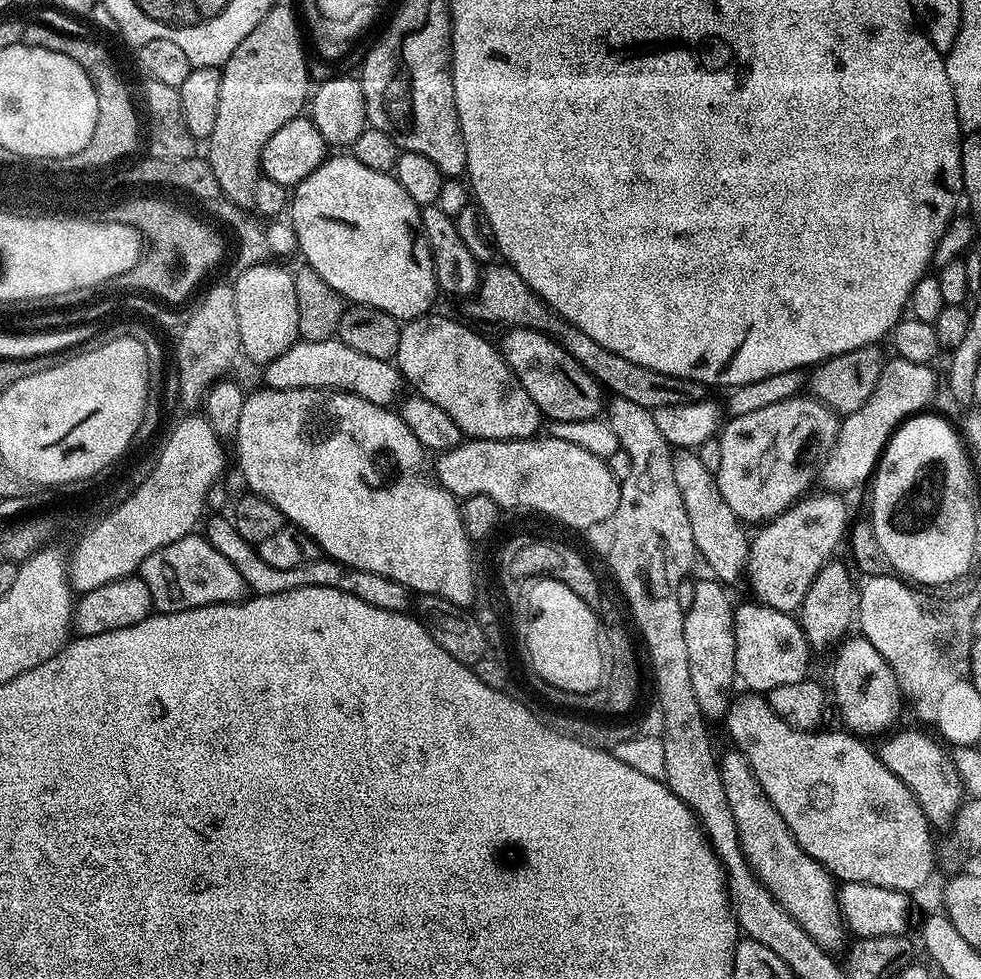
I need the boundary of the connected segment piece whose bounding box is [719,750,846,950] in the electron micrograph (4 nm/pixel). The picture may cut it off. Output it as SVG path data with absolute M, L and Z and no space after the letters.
M729 750L719 761L720 781L726 790L726 802L738 826L740 848L757 880L770 890L770 894L798 922L818 946L826 950L843 949L846 944L846 925L840 909L837 881L818 861L810 858L790 834L782 814L764 796L758 778L753 774L748 760L741 752Z

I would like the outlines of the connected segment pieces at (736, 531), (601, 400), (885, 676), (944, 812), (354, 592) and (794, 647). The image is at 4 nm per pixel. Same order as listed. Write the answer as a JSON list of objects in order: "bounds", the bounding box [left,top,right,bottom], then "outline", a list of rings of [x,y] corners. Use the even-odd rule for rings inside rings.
[{"bounds":[672,450,750,586],"outline":[[[676,450],[672,454],[672,466],[674,468],[674,482],[678,482],[678,490],[682,493],[682,506],[686,506],[686,515],[690,518],[690,531],[694,533],[694,542],[699,559],[705,560],[712,567],[711,575],[725,586],[732,586],[736,579],[741,579],[748,567],[748,546],[750,543],[749,533],[744,533],[745,525],[726,506],[726,498],[722,498],[722,490],[714,482],[713,473],[708,472],[702,466],[697,453],[692,450]]]},{"bounds":[498,328,606,422],"outline":[[[509,328],[503,334],[505,336],[498,340],[500,354],[508,363],[508,369],[518,378],[518,382],[522,382],[526,394],[530,394],[530,398],[534,398],[541,417],[547,418],[549,421],[576,422],[595,420],[601,415],[606,404],[606,396],[600,383],[565,350],[563,344],[532,328]]]},{"bounds":[832,634,902,737],"outline":[[[852,634],[839,645],[836,665],[832,668],[832,692],[836,695],[836,708],[840,711],[840,720],[847,731],[861,737],[887,733],[892,723],[900,716],[902,693],[894,670],[870,646],[863,634]]]},{"bounds":[878,732,964,825],"outline":[[[900,732],[897,736],[891,736],[878,748],[881,762],[916,795],[929,825],[949,825],[961,806],[964,792],[949,755],[920,732]]]},{"bounds":[202,514,410,612],"outline":[[[212,514],[207,517],[202,528],[204,539],[218,550],[218,554],[223,554],[232,565],[238,569],[238,574],[242,574],[242,582],[246,582],[249,593],[257,596],[273,596],[289,592],[295,588],[305,588],[306,586],[322,586],[323,588],[337,588],[354,598],[362,598],[362,602],[370,602],[370,606],[378,606],[378,610],[390,610],[391,612],[404,612],[407,604],[410,604],[410,592],[403,584],[394,582],[382,574],[374,574],[366,570],[351,568],[349,564],[339,564],[337,560],[331,558],[321,558],[312,560],[302,566],[294,566],[290,570],[278,570],[274,566],[269,566],[267,562],[262,562],[259,551],[238,534],[238,530],[233,526],[231,519],[224,514]]]},{"bounds":[732,602,810,694],"outline":[[[759,602],[752,604],[735,605],[732,613],[732,633],[734,634],[734,662],[736,663],[736,675],[739,683],[745,689],[751,690],[757,694],[767,694],[778,686],[790,686],[794,682],[805,679],[808,672],[808,652],[810,645],[805,638],[804,632],[800,628],[800,621],[795,615],[774,610],[770,606]]]}]

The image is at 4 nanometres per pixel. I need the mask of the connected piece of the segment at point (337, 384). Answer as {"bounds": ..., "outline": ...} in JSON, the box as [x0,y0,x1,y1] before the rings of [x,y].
{"bounds":[263,338,402,408],"outline":[[[339,338],[310,342],[300,340],[292,344],[278,358],[263,365],[263,383],[269,388],[290,390],[291,388],[327,388],[349,392],[358,398],[366,398],[378,406],[387,408],[397,403],[401,395],[402,377],[392,360],[370,358],[358,350],[350,350]]]}

